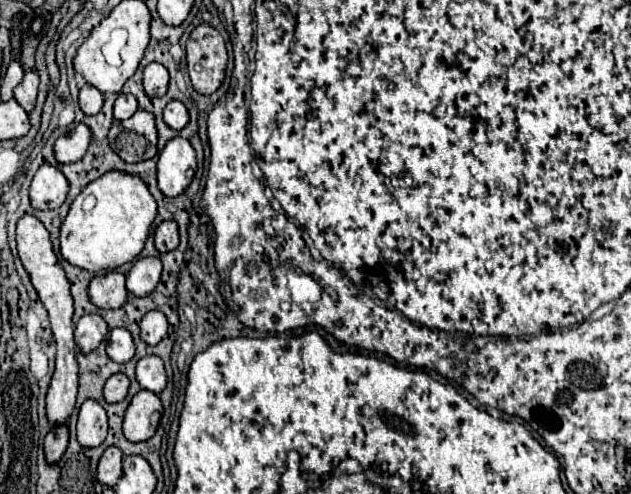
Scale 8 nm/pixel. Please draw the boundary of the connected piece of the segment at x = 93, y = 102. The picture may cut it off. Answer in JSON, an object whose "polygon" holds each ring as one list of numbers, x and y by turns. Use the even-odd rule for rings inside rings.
{"polygon":[[84,84,80,88,80,108,84,110,84,114,98,114,102,110,104,104,104,94,98,92,98,88,94,88,92,84]]}

